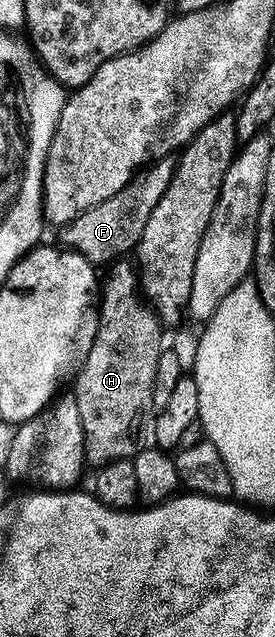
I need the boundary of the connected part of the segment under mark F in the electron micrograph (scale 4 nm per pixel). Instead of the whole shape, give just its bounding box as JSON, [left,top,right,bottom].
[59,159,176,265]

